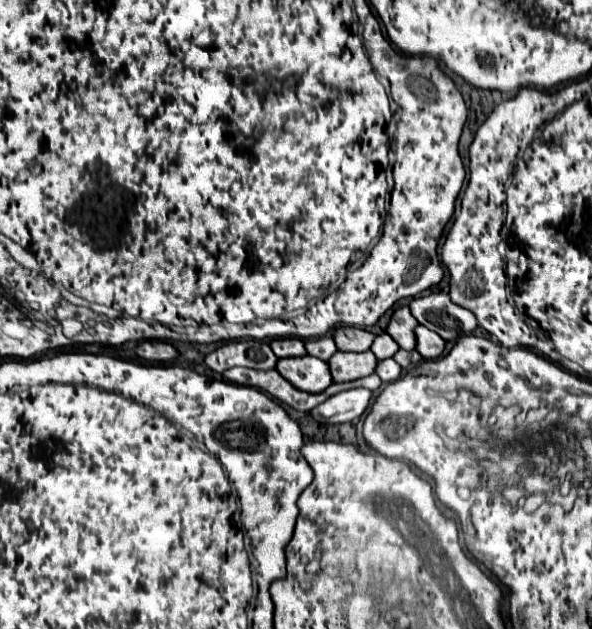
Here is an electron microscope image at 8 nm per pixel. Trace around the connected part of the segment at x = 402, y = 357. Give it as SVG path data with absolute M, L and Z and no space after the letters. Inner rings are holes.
M400 349L400 351L394 355L394 361L396 361L402 369L406 369L408 365L416 365L416 363L420 363L422 357L418 355L418 351L404 351L404 349Z

